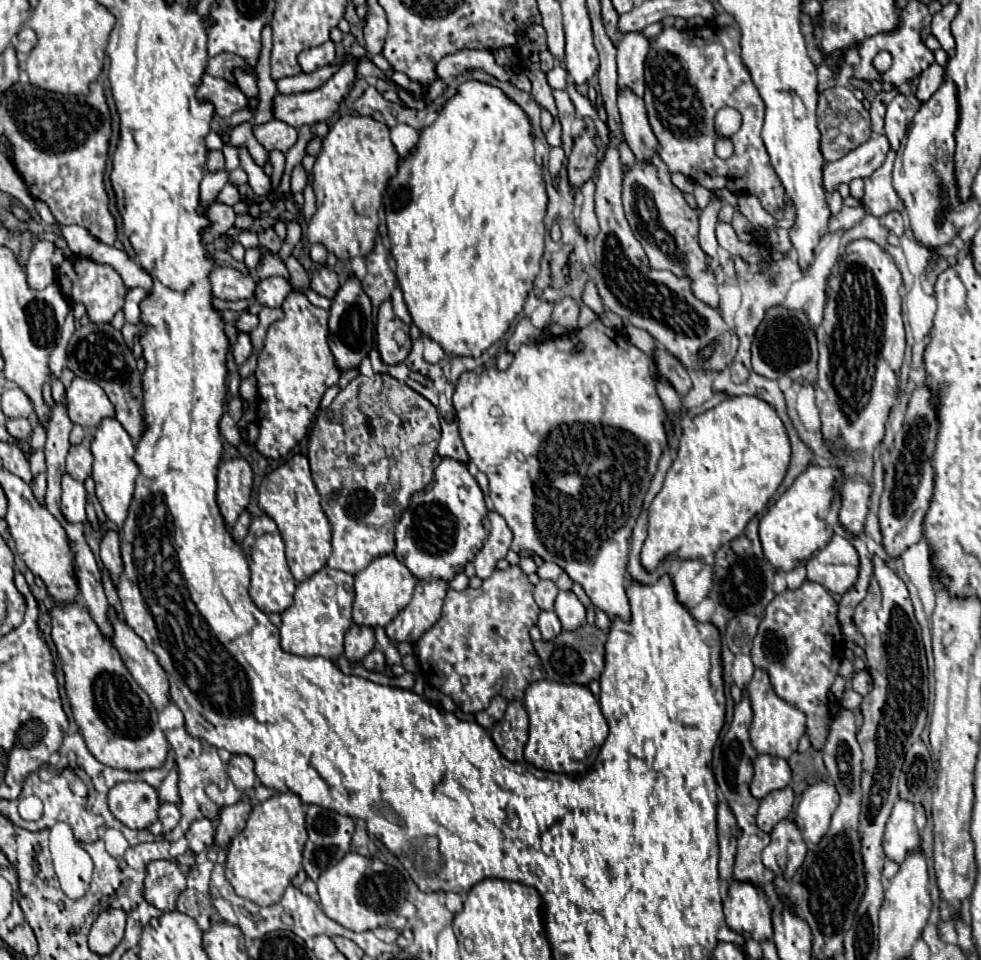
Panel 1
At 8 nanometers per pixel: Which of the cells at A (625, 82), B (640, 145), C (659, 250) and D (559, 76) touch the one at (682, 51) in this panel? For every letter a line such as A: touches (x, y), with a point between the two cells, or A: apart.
A: touches (643, 69)
B: touches (650, 124)
C: touches (664, 163)
D: apart

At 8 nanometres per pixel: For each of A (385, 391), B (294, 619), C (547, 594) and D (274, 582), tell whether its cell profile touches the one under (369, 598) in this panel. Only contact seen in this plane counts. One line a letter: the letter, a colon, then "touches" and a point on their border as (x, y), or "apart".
A: touches (372, 560)
B: touches (353, 600)
C: apart
D: apart

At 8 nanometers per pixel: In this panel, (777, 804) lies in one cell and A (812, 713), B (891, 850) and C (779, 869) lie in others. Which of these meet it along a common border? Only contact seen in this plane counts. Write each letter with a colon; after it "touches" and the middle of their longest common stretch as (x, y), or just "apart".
A: apart
B: apart
C: touches (778, 822)

